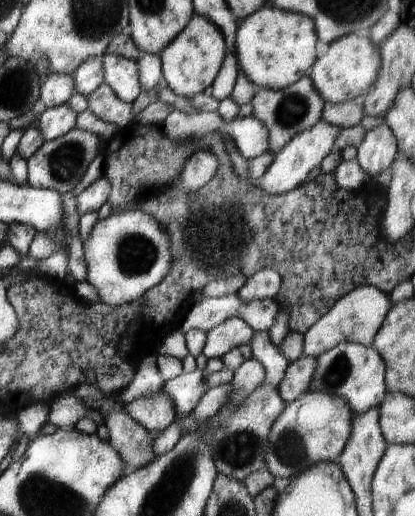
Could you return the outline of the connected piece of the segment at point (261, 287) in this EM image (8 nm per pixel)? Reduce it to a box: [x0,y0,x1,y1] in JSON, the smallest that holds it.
[237,269,282,303]

